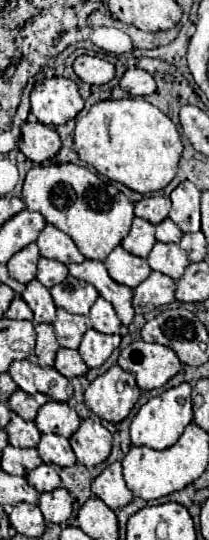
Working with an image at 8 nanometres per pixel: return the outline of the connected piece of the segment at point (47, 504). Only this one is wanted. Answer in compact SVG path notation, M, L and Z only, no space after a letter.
M56 488L52 492L40 494L38 508L44 514L46 524L60 524L72 516L72 496L64 492L64 488Z

